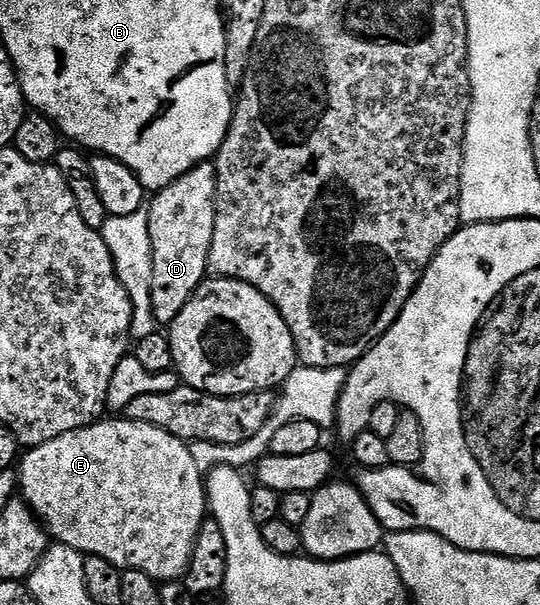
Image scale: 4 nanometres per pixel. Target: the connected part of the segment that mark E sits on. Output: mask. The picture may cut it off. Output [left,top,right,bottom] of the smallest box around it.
[17,416,209,584]

